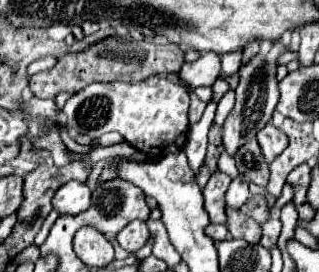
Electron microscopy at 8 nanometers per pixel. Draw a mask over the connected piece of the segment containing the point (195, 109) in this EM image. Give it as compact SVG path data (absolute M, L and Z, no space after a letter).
M191 91L190 96L190 107L189 107L189 123L197 123L205 111L205 103Z

